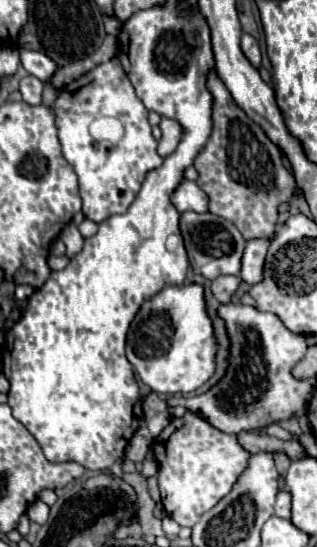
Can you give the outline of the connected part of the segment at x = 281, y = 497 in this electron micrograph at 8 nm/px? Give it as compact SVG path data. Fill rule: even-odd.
M279 491L277 503L275 503L275 515L283 519L291 519L291 497L287 491Z

